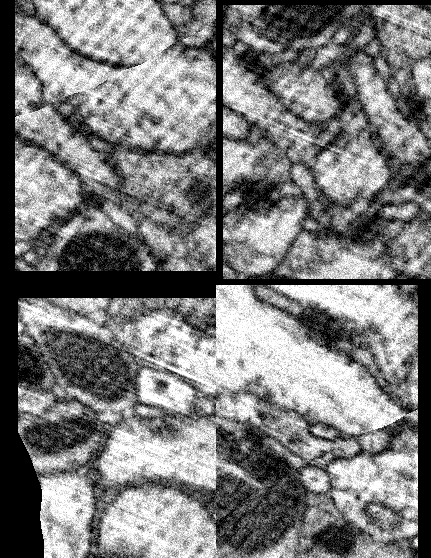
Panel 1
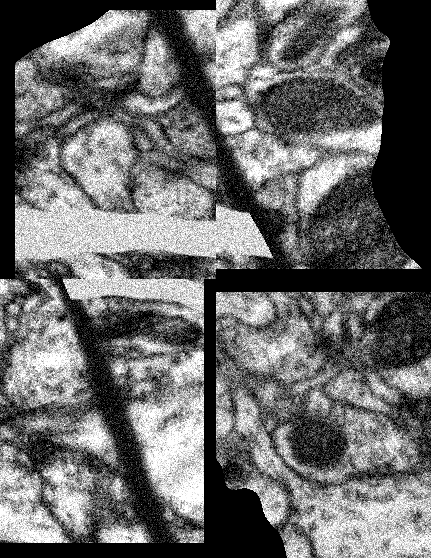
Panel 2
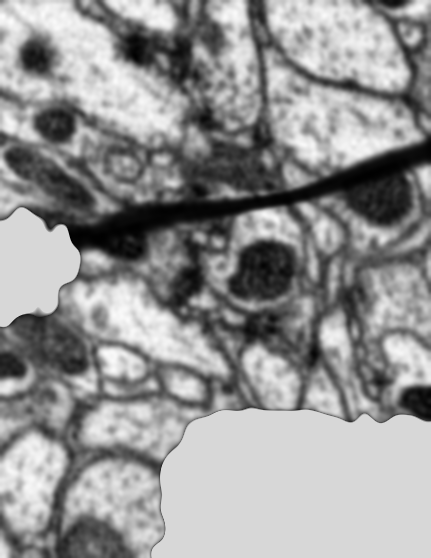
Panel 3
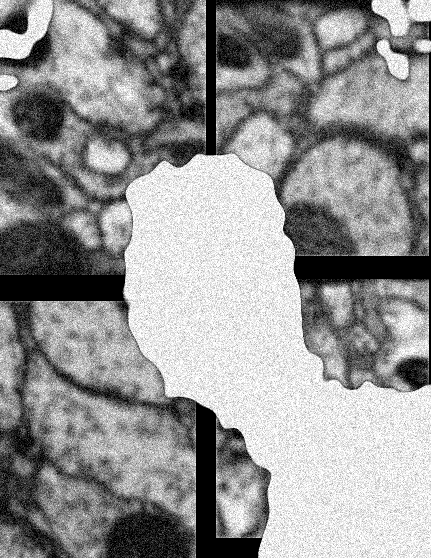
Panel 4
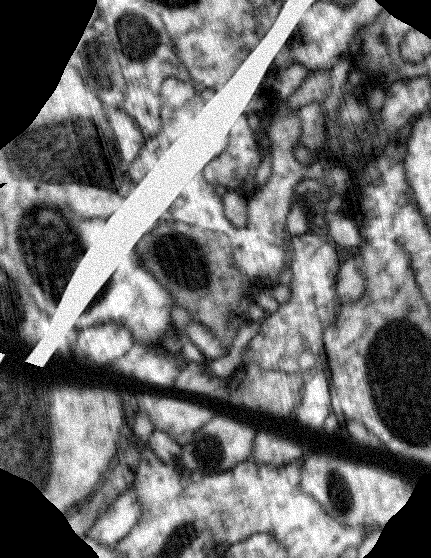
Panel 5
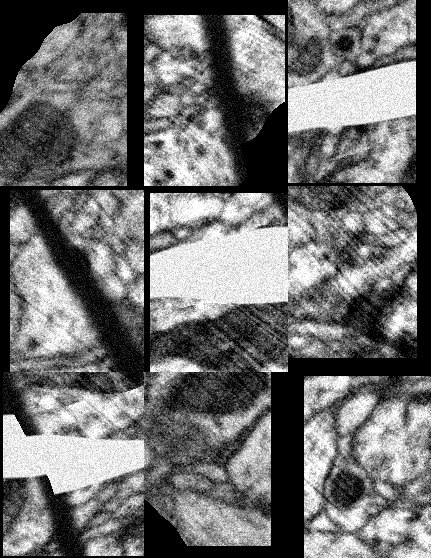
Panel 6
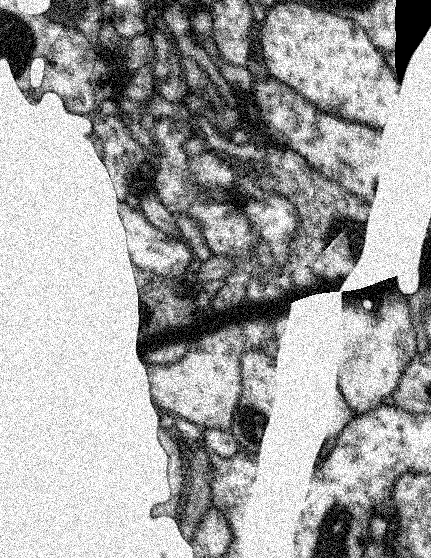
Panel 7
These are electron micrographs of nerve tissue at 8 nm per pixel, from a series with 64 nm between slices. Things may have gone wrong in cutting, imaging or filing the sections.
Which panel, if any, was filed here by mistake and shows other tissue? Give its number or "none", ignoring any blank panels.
6

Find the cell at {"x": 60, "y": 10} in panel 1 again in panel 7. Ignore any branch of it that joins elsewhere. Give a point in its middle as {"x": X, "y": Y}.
{"x": 336, "y": 64}

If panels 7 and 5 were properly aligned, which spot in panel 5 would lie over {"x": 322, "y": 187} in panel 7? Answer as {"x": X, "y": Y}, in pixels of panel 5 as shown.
{"x": 410, "y": 287}

